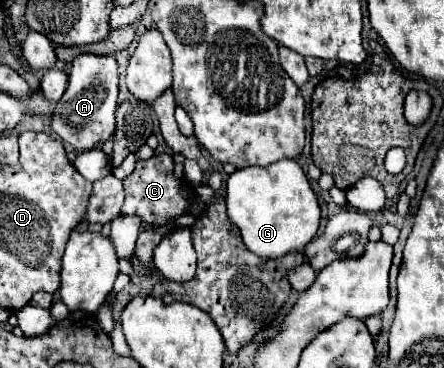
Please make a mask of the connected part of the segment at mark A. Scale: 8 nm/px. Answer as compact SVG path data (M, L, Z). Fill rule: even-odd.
M81 54L69 64L69 86L51 116L51 128L73 150L93 150L113 134L117 108L117 80L119 72L115 56Z

